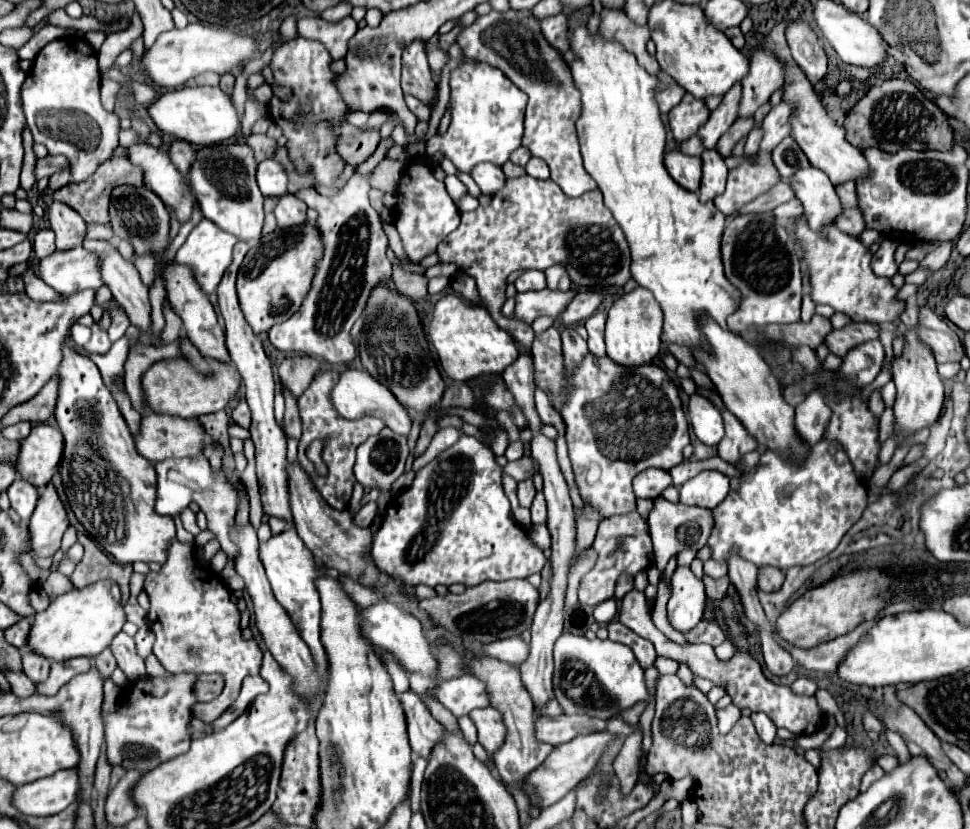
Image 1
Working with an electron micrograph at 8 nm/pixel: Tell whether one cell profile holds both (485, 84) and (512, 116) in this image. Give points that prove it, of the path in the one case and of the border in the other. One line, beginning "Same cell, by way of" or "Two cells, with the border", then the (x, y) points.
Same cell, by way of (509, 112)

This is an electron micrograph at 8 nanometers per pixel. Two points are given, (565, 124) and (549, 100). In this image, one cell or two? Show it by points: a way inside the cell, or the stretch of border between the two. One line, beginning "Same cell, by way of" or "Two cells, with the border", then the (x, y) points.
Same cell, by way of (554, 116)

